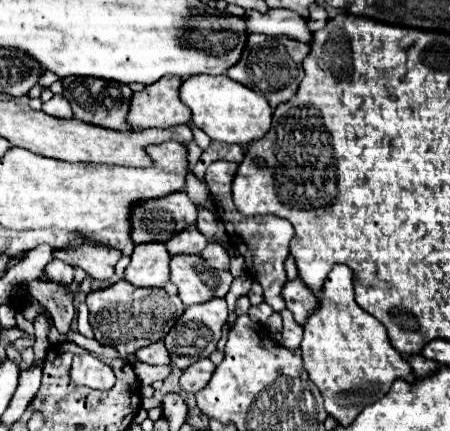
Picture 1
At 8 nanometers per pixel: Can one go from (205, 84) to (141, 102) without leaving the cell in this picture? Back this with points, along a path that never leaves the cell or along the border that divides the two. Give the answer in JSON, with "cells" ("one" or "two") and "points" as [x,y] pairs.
{"cells":"two","points":[[185,78],[185,81],[182,83],[182,86],[180,87],[179,94],[180,99],[190,108],[190,111],[192,111],[191,119]]}

